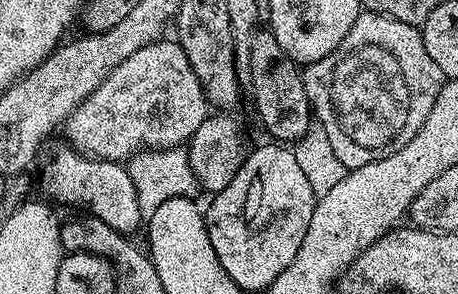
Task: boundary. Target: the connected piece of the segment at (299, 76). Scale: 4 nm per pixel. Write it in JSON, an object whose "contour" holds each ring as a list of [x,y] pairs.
{"contour":[[[270,30],[256,31],[251,51],[251,96],[255,99],[255,112],[275,142],[296,142],[313,126],[313,109],[311,100],[305,94],[303,73],[300,65],[295,63],[285,50],[281,50],[281,42]]]}

